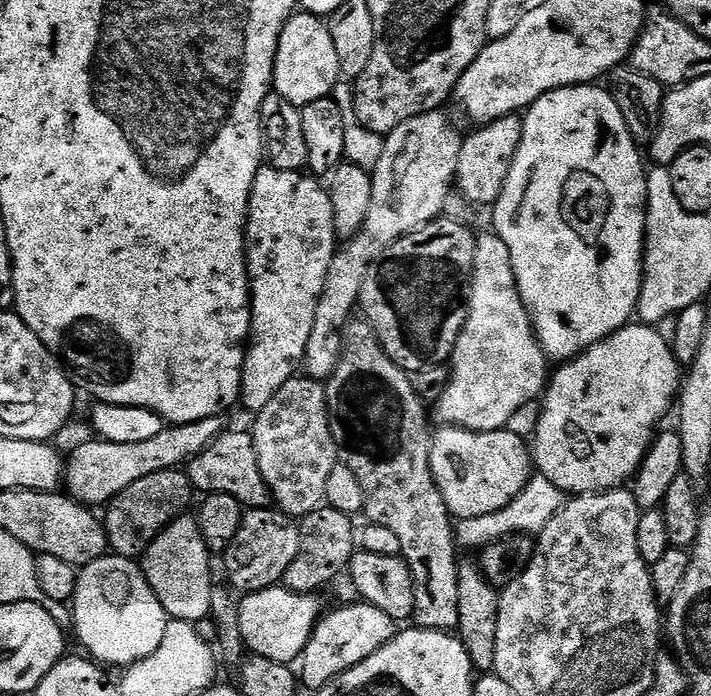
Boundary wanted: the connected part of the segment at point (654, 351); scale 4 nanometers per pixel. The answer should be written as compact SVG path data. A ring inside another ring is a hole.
M629 322L613 336L557 368L560 369L551 373L542 393L540 421L534 433L536 445L533 443L530 448L535 471L550 478L565 494L610 492L627 485L640 471L644 456L652 447L656 423L667 414L671 404L673 407L680 391L682 366L672 353L670 341L662 338L659 327Z

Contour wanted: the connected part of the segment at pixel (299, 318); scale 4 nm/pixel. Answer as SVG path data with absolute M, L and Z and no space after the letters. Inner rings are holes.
M271 166L261 167L259 174L254 178L252 193L248 199L248 226L246 229L246 255L248 258L248 279L250 281L250 291L252 294L252 334L250 343L244 354L244 365L242 366L242 386L240 387L241 405L245 404L252 414L261 412L266 407L270 398L286 386L293 376L297 375L298 369L304 363L306 354L306 342L310 342L310 329L314 327L314 310L318 310L318 302L324 293L326 286L326 274L330 270L330 262L336 257L338 251L338 239L334 224L334 206L331 205L329 189L321 183L319 179L305 174L303 171L290 172L288 170L278 170Z

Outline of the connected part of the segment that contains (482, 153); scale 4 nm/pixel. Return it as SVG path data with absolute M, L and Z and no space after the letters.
M519 115L503 116L494 122L477 127L476 132L464 136L462 154L458 154L458 170L454 181L455 191L461 192L472 204L495 205L502 194L503 179L492 180L492 172L506 174L522 142L523 119Z

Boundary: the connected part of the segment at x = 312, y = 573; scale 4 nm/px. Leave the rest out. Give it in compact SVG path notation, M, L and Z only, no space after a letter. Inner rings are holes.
M321 506L317 512L303 517L298 558L294 558L290 570L286 570L283 587L302 596L310 596L319 593L319 588L334 583L340 575L343 577L348 571L352 555L358 551L358 528L352 524L355 524L353 517L327 506Z

